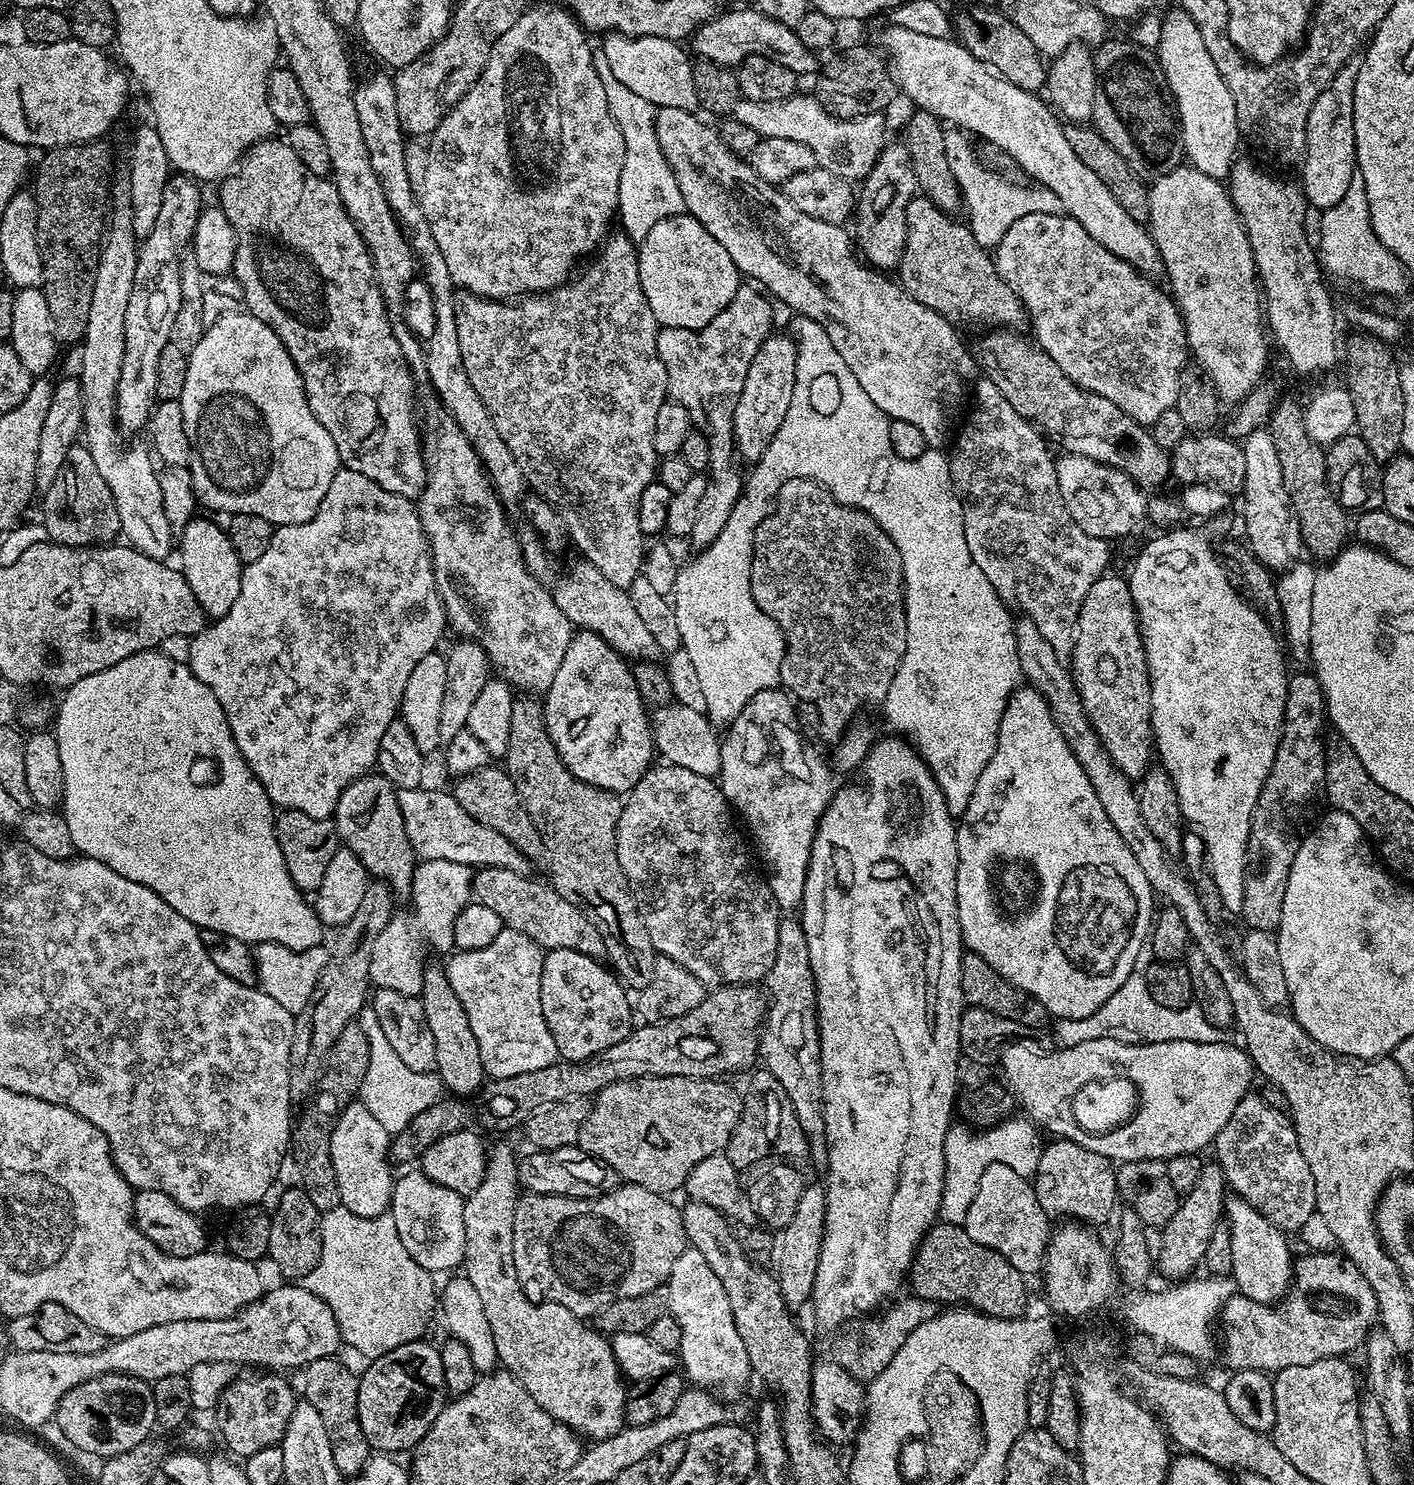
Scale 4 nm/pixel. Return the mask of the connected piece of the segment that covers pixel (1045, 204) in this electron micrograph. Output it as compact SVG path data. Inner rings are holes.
M960 134L956 144L954 140L954 143L949 147L948 161L950 162L950 170L954 174L956 184L960 188L963 211L965 213L968 211L966 223L968 229L972 232L972 237L983 248L992 250L1002 242L1006 230L1010 230L1010 226L1018 217L1025 216L1031 212L1051 212L1054 204L1043 191L1036 190L1033 196L1028 196L1027 190L1022 185L1007 184L998 173L991 172L988 168L983 168L976 161L975 154L967 148L967 139L969 140L967 135Z

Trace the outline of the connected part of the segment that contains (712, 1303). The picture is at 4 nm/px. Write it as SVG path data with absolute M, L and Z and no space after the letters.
M688 1246L678 1262L674 1262L674 1270L670 1270L667 1286L670 1290L668 1311L678 1326L682 1326L678 1356L681 1361L688 1360L688 1365L682 1368L687 1383L701 1390L742 1387L748 1376L753 1375L753 1370L746 1354L746 1346L742 1338L738 1338L734 1314L730 1310L726 1290L722 1290L722 1282L718 1282L718 1274L710 1270L706 1258L702 1258L698 1250Z

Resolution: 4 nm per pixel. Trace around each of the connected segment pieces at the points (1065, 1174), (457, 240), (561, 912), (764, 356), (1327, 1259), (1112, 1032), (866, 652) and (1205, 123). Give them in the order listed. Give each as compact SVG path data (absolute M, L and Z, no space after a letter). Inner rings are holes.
M1059 1138L1053 1139L1043 1145L1041 1161L1034 1175L1034 1187L1036 1197L1042 1206L1042 1210L1048 1213L1049 1217L1064 1216L1065 1221L1079 1222L1085 1226L1097 1226L1112 1211L1117 1211L1118 1193L1116 1191L1116 1168L1113 1161L1107 1160L1102 1154L1094 1154L1094 1150L1086 1150L1086 1146L1078 1146L1078 1142L1070 1142Z
M548 4L541 8L529 7L522 18L518 18L518 22L514 22L514 26L510 26L510 30L506 30L498 42L494 42L494 50L490 50L488 65L482 70L478 82L474 82L468 93L444 115L431 136L423 142L412 142L405 147L406 174L410 174L412 192L420 204L430 234L434 234L434 242L438 242L438 250L442 250L446 270L450 270L450 278L457 289L483 296L486 300L505 302L529 294L551 292L553 288L568 283L576 260L583 261L589 254L595 253L609 235L608 223L611 220L613 223L618 212L618 184L622 162L626 158L626 142L622 138L622 130L618 130L610 114L606 90L602 90L602 78L594 66L594 48L588 45L587 38L585 29L566 8L551 8Z
M481 868L473 875L472 894L475 903L487 906L502 918L505 928L526 934L526 938L545 950L561 948L578 950L587 956L606 957L606 946L602 934L598 934L598 926L594 926L578 906L566 902L551 883L532 879L531 875L514 874L514 870L505 868Z
M769 334L758 346L750 370L746 370L746 382L742 382L742 394L738 394L738 406L734 406L735 451L747 462L755 462L766 454L766 446L774 442L786 410L790 410L790 398L794 398L796 377L796 341L791 335Z
M1316 1252L1313 1256L1304 1256L1295 1261L1292 1269L1292 1283L1284 1296L1275 1306L1259 1304L1239 1294L1230 1297L1220 1311L1218 1332L1224 1335L1222 1340L1222 1360L1229 1364L1229 1369L1258 1370L1275 1374L1286 1370L1286 1366L1310 1366L1310 1362L1318 1362L1331 1356L1347 1357L1361 1347L1367 1340L1370 1329L1378 1320L1378 1298L1370 1286L1362 1278L1362 1270L1358 1266L1337 1260L1328 1252Z
M1135 971L1093 1014L1082 1019L1057 1019L1052 1030L1055 1039L1063 1046L1094 1041L1097 1038L1113 1038L1127 1044L1153 1044L1166 1041L1190 1041L1203 1044L1219 1043L1221 1029L1213 1025L1195 1004L1170 1010L1151 998L1141 971Z
M794 478L793 480L787 480L781 488L776 489L776 498L774 501L774 507L769 511L768 517L761 522L758 526L758 530L754 534L754 546L752 547L752 573L750 574L750 586L752 587L752 597L754 602L759 606L760 611L765 612L770 618L774 618L774 622L782 630L784 635L784 657L782 658L782 666L780 667L780 684L797 701L805 700L810 702L814 706L818 706L818 718L822 718L822 730L820 731L820 740L826 742L835 742L839 740L842 733L848 728L849 724L853 723L857 719L856 716L860 712L860 707L864 703L876 704L879 702L887 701L888 691L890 690L890 682L894 682L894 674L900 669L900 664L904 661L904 651L906 650L906 618L904 617L904 586L902 583L902 565L900 563L900 555L898 550L894 546L893 542L881 528L877 527L876 521L867 513L861 512L859 508L849 508L846 504L839 504L831 494L824 489L821 484L816 483L815 480L807 480L806 478Z
M1168 10L1163 13L1164 21L1158 24L1162 56L1167 67L1172 67L1171 75L1180 76L1184 89L1174 96L1176 115L1180 122L1182 137L1182 152L1187 163L1202 174L1221 182L1227 181L1232 171L1234 157L1237 155L1236 143L1241 143L1242 137L1238 130L1234 98L1230 98L1230 90L1226 90L1226 82L1222 82L1222 74L1218 74L1218 66L1214 66L1214 58L1210 50L1206 50L1206 42L1202 42L1202 34L1190 18L1190 14L1179 10Z

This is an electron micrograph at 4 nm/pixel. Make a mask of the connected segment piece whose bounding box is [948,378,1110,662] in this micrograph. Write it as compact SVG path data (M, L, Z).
M980 378L975 384L976 409L969 414L948 456L952 486L964 511L966 546L970 546L970 558L974 558L978 570L986 574L986 582L994 586L1001 601L1024 612L1020 614L1038 626L1038 634L1050 642L1054 654L1064 662L1072 655L1082 602L1086 594L1090 594L1090 586L1105 575L1110 544L1086 534L1086 530L1070 518L1058 490L1056 460L1048 453L1049 441L1002 398L1002 390L998 390L992 380Z

